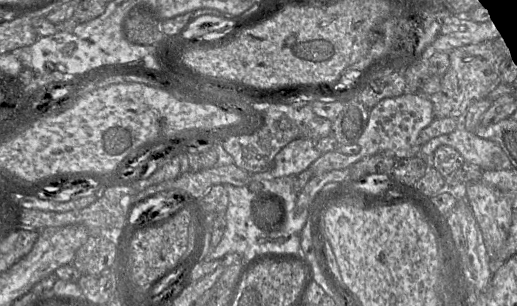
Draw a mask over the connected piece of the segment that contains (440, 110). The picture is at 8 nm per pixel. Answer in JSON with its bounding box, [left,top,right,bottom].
[429,43,498,118]

